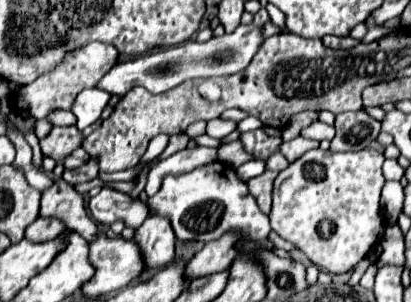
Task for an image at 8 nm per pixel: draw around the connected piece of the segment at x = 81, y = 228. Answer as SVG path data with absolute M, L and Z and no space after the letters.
M62 178L54 180L50 190L42 192L40 216L56 216L56 218L64 220L66 228L84 236L84 240L88 244L96 240L98 228L86 214L82 196L74 190L72 184L68 184Z

